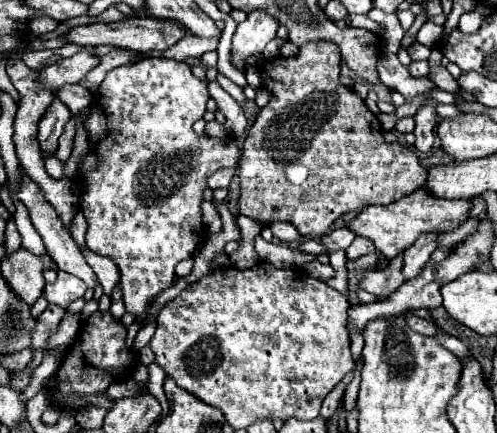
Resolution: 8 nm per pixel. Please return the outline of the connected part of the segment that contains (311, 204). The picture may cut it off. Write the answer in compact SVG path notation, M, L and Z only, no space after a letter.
M320 41L320 43L306 43L300 53L296 57L274 57L270 61L266 61L266 69L262 67L260 73L262 73L262 81L264 81L264 87L272 93L272 99L266 107L260 109L254 125L250 127L248 131L248 137L244 141L244 153L240 157L240 213L246 215L246 217L252 217L254 221L258 221L260 225L270 225L274 221L286 221L286 223L292 223L300 235L304 237L324 237L328 231L330 231L330 225L344 213L350 213L350 211L360 211L368 205L388 205L388 203L394 203L398 199L402 199L404 195L416 191L418 187L422 187L422 183L426 183L426 175L428 171L418 163L416 155L404 147L402 143L394 141L394 143L386 143L384 141L384 135L382 135L382 127L380 127L380 121L378 117L366 107L366 103L354 93L350 91L348 87L340 85L338 77L340 77L340 51L338 47L334 47L334 43L326 43L326 41Z

